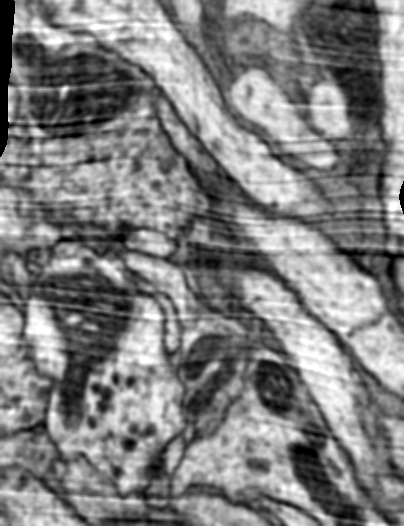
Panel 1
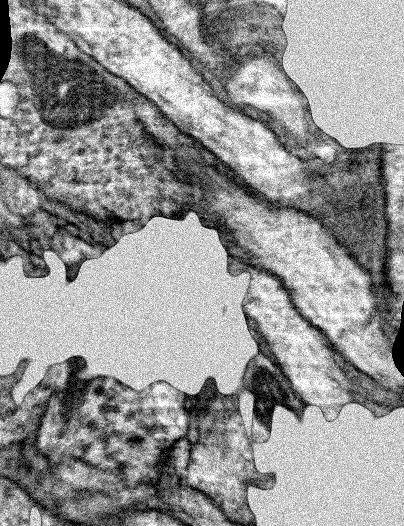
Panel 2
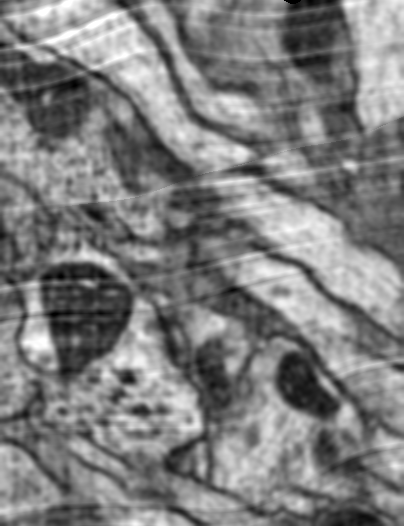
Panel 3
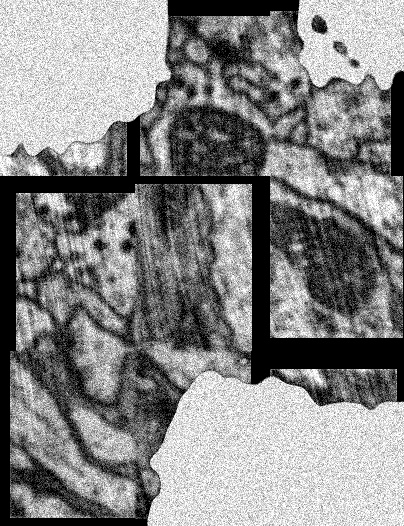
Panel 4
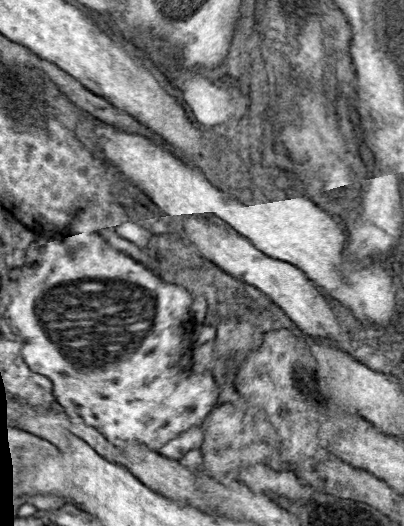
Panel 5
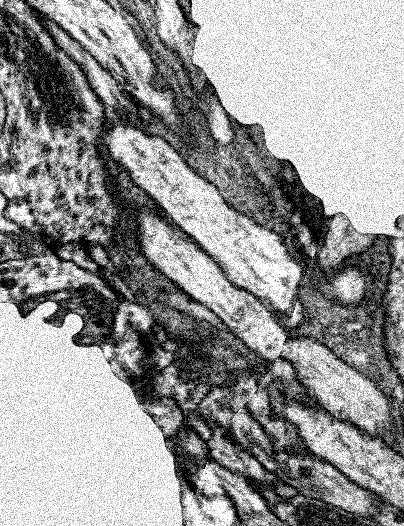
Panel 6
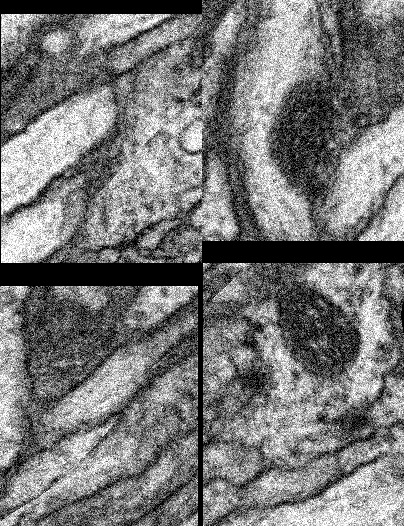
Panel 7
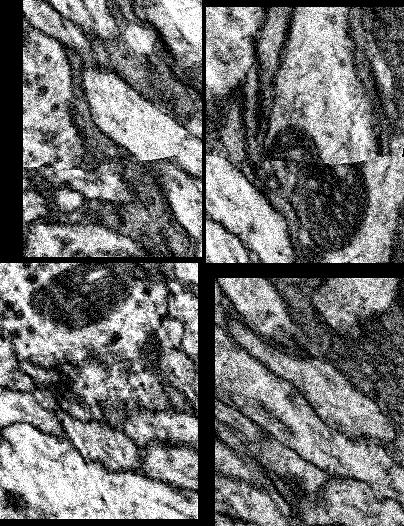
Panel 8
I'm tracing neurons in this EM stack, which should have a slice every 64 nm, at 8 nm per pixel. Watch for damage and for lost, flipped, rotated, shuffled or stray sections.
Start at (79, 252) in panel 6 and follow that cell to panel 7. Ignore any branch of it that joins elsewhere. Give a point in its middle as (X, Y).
(107, 258)

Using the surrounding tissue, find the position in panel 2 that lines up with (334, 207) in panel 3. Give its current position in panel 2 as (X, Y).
(311, 205)

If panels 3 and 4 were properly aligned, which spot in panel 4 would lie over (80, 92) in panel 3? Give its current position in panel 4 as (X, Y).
(370, 265)

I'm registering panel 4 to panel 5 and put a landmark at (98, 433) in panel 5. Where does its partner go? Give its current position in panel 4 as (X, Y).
(95, 294)

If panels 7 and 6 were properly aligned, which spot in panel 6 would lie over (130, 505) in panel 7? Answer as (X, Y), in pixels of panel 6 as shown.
(277, 459)

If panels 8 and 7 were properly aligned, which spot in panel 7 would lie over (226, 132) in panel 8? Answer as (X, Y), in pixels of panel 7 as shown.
(372, 73)

